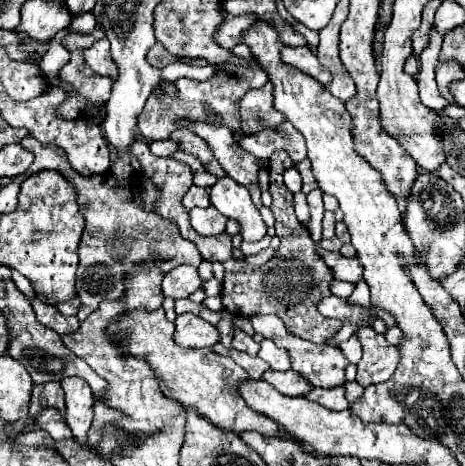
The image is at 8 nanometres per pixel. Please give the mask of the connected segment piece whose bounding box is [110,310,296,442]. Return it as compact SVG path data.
M136 310L130 314L124 314L110 326L110 334L122 342L124 350L128 350L130 356L144 358L154 376L160 382L160 390L166 398L176 400L184 406L192 406L200 412L202 418L212 422L216 428L224 432L242 434L248 430L254 430L266 438L282 438L296 442L286 430L280 430L268 416L260 412L252 412L250 406L240 396L240 384L248 382L248 372L232 362L232 358L220 358L212 348L182 348L174 342L174 324L166 320L164 310L156 312L144 312Z

